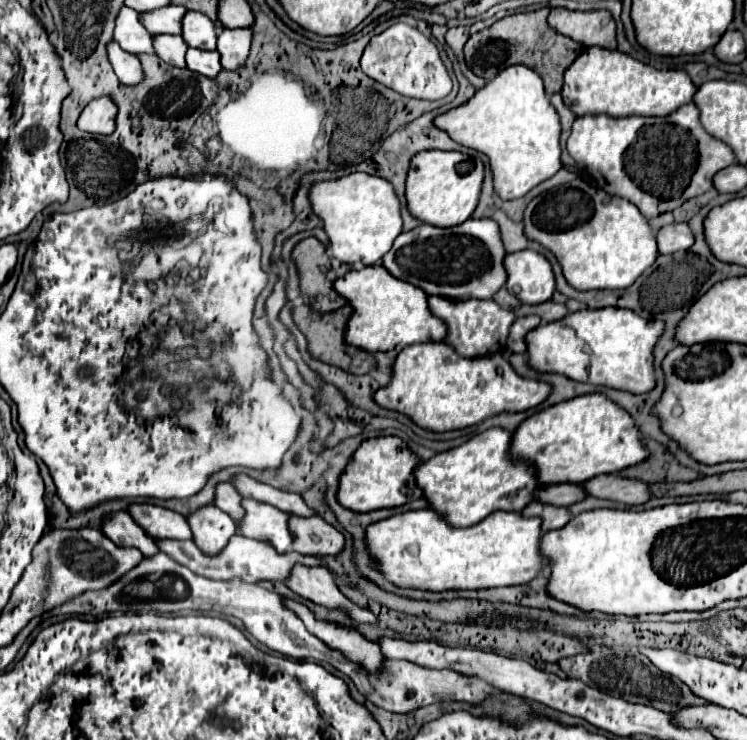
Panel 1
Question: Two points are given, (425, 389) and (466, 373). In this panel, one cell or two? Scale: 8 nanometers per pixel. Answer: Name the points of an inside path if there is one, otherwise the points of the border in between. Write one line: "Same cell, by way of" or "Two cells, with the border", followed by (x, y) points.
Same cell, by way of (445, 377)

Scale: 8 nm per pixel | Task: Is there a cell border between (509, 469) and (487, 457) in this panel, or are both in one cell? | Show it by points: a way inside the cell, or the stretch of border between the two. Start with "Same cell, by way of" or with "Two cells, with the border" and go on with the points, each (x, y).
Same cell, by way of (498, 463)

